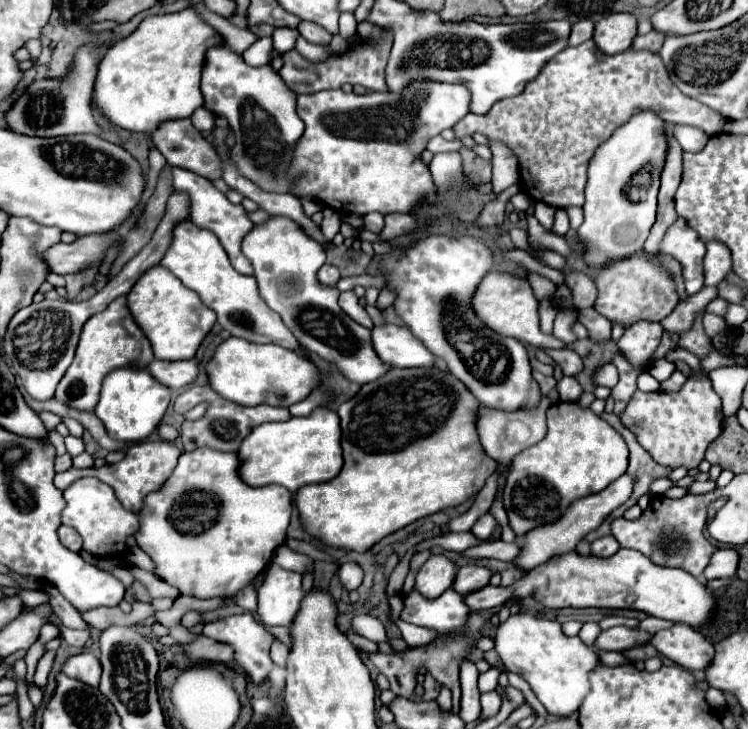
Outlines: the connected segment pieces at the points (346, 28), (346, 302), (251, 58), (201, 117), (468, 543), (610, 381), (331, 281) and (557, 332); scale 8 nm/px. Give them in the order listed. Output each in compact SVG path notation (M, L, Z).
M343 13L343 21L339 23L339 35L345 39L355 33L357 33L357 21L355 21L353 13Z
M345 291L345 293L341 293L341 297L339 297L339 307L341 307L341 309L343 309L355 323L359 323L359 325L363 325L363 327L367 327L367 329L373 327L371 317L369 317L367 311L359 305L357 295L355 295L353 291Z
M261 37L259 41L255 41L255 43L243 53L243 59L245 59L247 65L253 65L253 67L267 65L267 63L269 63L271 49L273 49L271 37Z
M203 107L191 115L191 121L201 133L209 133L211 129L215 129L215 115Z
M447 533L443 537L424 540L417 544L416 551L418 553L434 546L440 546L443 549L449 549L449 551L465 551L465 549L475 547L475 545L481 545L481 541L475 535L469 535L469 533Z
M607 363L607 365L603 365L601 369L597 369L597 385L605 385L605 387L615 387L617 385L617 381L619 381L619 377L617 377L617 367L613 365L613 363Z
M323 265L323 267L319 269L319 273L317 273L317 279L319 279L323 285L335 285L335 283L341 279L341 275L339 275L339 269L337 269L337 267L333 267L333 265Z
M559 309L553 324L553 335L566 344L575 342L577 337L572 331L572 326L577 320L578 312L575 309Z

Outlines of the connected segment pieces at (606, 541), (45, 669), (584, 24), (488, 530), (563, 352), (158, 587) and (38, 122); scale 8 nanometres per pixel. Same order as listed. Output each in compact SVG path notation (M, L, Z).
M613 535L601 537L595 543L591 543L591 553L595 553L595 557L611 557L615 551L619 551L619 543Z
M47 651L41 659L39 659L39 665L36 667L34 674L34 683L43 687L48 682L48 676L51 672L51 665L53 665L53 659L55 659L55 651Z
M577 21L569 35L569 45L581 45L593 37L593 23L591 21Z
M485 513L483 517L479 517L477 519L477 523L473 525L473 533L479 537L479 539L487 539L487 537L491 537L493 535L493 531L497 529L497 521L495 521L495 517L493 515L489 515L489 513Z
M543 349L559 367L565 371L565 375L577 375L583 369L583 363L579 355L571 349Z
M127 567L127 569L133 573L133 577L135 577L139 583L145 585L145 589L149 591L151 597L171 597L171 599L177 599L177 597L181 595L177 587L173 587L173 585L169 585L167 581L155 577L153 573L147 573L147 571L139 569L139 567Z
M85 45L75 55L75 67L65 79L41 79L33 81L27 89L27 93L13 105L13 109L5 115L9 129L15 129L23 135L35 135L35 137L59 137L59 135L73 135L73 133L95 133L101 135L107 141L117 143L119 137L113 131L101 131L99 125L93 119L93 113L89 109L93 83L97 75L97 63L99 63L99 51L95 45Z

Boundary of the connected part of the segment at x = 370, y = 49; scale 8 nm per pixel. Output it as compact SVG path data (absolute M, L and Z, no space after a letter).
M387 31L387 35L383 37L383 41L379 41L377 45L357 45L353 47L349 53L331 57L325 63L311 63L305 57L301 57L295 49L287 51L283 55L283 69L279 71L281 79L285 81L285 85L295 91L295 93L315 93L315 91L323 91L323 89L339 89L345 83L351 85L363 85L371 91L387 91L387 83L385 83L385 63L389 59L389 51L391 51L391 39L393 33Z

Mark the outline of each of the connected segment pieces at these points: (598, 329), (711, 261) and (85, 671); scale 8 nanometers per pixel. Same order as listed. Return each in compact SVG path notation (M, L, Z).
M581 309L579 321L589 329L589 335L593 341L605 341L611 337L611 323L609 319L601 317L595 309Z
M719 241L707 243L705 285L717 287L729 273L731 273L731 253L729 253L729 249Z
M83 651L79 655L69 657L63 663L61 671L73 679L79 679L79 681L91 685L91 687L97 687L99 677L101 677L101 663L91 651Z

